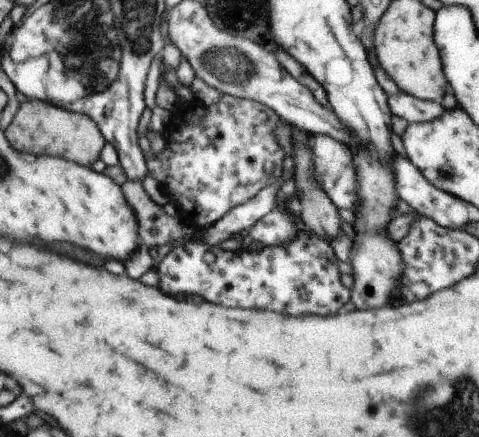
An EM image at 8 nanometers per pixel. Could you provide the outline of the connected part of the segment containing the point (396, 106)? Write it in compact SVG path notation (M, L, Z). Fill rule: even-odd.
M401 92L391 96L389 101L391 112L408 123L429 122L445 110L438 101L421 100Z

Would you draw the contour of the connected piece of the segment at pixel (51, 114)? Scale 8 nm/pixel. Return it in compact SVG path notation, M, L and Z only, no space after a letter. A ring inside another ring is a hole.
M38 96L27 98L20 105L13 122L8 126L7 138L19 152L33 152L33 154L53 154L77 164L89 167L95 160L101 159L103 147L106 146L106 136L103 136L99 125L89 116L71 112L41 100Z

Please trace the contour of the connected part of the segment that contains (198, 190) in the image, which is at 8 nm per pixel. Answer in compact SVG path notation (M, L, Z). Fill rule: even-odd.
M222 94L220 101L217 101L210 107L203 107L203 109L206 109L206 113L204 114L202 121L194 126L186 123L189 119L187 115L192 107L193 104L188 106L185 103L181 103L178 108L172 112L171 123L169 124L168 130L164 133L166 139L166 146L164 149L158 154L152 153L151 150L147 151L145 154L148 170L151 176L159 182L163 192L167 194L172 203L176 206L181 206L180 210L185 212L185 214L195 222L195 228L201 230L217 223L218 220L222 219L231 209L255 198L265 187L273 186L273 184L279 181L281 174L283 174L283 162L285 162L285 156L287 156L287 153L283 148L283 145L279 142L276 133L277 127L283 122L283 119L277 114L277 111L274 108L271 108L262 102L236 97L230 94Z

